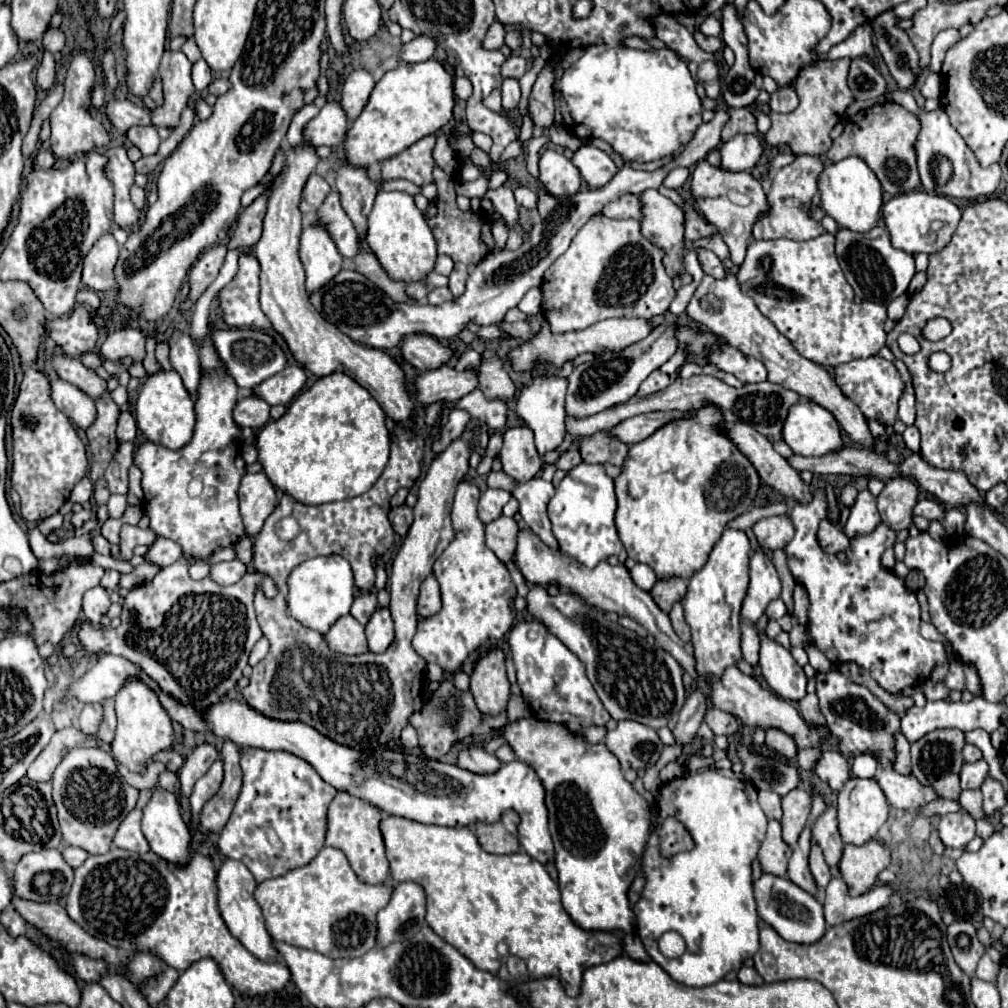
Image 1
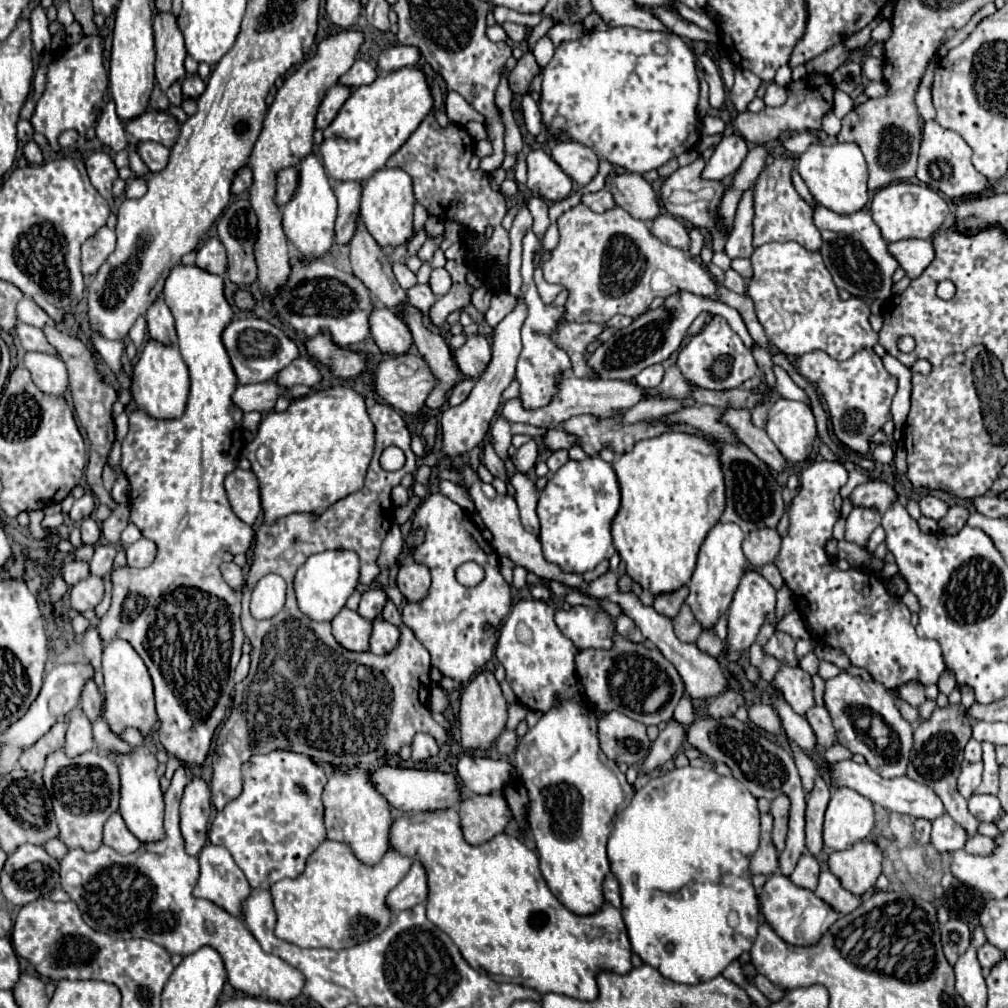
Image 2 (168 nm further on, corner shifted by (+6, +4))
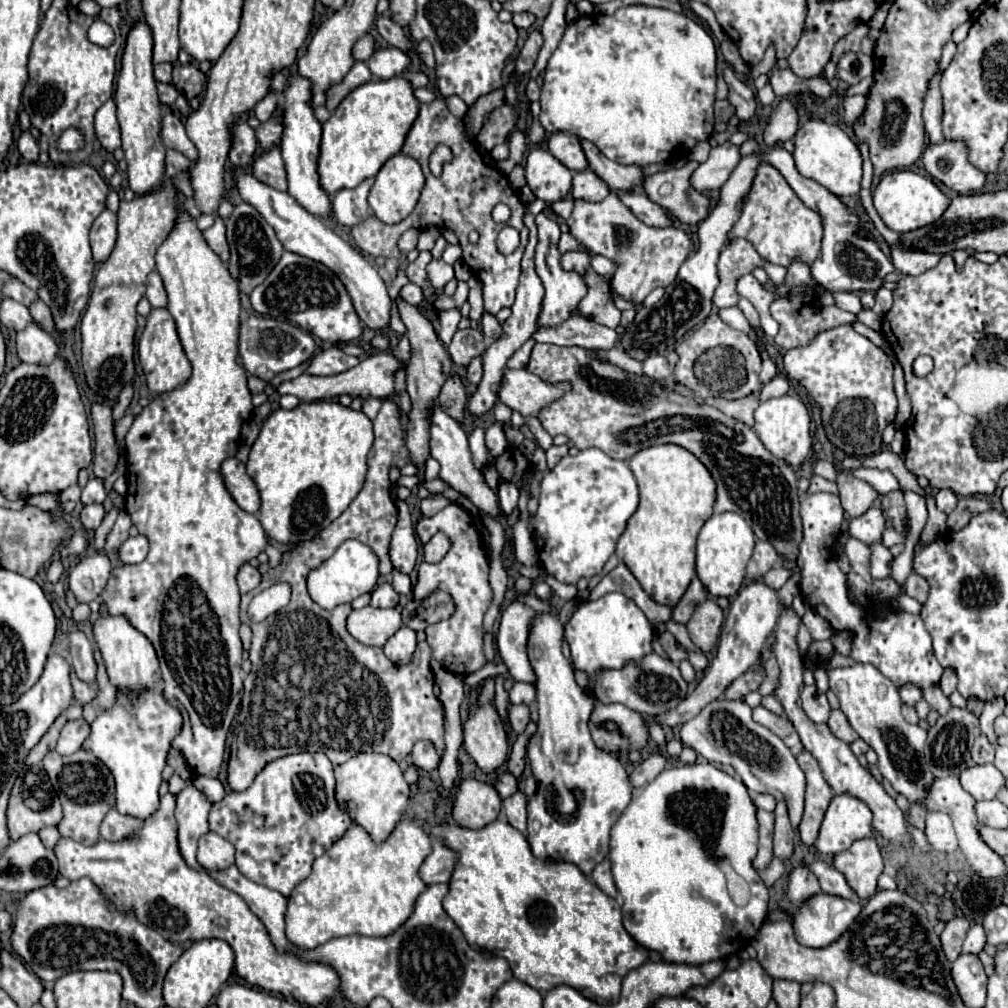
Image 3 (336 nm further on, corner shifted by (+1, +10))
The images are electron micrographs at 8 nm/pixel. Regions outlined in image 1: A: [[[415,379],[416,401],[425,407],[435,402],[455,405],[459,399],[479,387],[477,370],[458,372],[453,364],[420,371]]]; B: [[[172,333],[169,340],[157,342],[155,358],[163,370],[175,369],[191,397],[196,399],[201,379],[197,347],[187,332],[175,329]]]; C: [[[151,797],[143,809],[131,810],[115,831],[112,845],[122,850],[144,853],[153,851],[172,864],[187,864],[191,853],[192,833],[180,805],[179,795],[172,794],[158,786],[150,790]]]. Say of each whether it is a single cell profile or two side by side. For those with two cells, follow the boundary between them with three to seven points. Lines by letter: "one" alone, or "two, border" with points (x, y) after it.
A: one
B: two, border (167, 341), (168, 361), (174, 368)
C: two, border (142, 809), (140, 829), (150, 850)

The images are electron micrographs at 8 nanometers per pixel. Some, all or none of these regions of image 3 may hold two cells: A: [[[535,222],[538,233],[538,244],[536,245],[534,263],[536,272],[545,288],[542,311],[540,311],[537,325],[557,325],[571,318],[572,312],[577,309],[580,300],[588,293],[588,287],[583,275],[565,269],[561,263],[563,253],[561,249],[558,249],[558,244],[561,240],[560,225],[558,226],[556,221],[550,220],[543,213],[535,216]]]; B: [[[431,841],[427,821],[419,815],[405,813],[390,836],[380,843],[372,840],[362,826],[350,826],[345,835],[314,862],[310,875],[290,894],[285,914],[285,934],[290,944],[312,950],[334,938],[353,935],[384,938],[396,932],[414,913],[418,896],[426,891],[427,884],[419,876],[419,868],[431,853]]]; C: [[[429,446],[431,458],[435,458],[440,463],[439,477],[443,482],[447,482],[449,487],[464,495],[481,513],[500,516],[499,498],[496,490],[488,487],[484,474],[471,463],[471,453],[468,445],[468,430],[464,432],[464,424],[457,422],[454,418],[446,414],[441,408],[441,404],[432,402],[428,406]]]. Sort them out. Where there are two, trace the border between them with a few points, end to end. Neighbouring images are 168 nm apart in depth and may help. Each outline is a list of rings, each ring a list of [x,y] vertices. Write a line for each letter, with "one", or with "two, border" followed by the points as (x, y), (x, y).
A: one
B: one
C: one

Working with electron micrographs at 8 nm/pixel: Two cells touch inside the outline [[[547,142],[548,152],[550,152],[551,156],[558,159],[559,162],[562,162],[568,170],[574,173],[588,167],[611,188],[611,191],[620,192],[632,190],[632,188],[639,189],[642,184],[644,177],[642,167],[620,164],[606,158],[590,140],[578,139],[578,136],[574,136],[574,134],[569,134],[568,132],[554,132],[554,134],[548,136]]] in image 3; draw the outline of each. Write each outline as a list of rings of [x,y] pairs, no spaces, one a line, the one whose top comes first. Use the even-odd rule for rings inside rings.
[[[554,132],[548,136],[547,142],[551,156],[562,162],[572,173],[580,172],[588,166],[578,136],[568,132]]]
[[[580,139],[580,144],[586,156],[587,167],[594,171],[611,188],[611,191],[640,188],[644,177],[642,167],[620,164],[606,158],[590,140]]]

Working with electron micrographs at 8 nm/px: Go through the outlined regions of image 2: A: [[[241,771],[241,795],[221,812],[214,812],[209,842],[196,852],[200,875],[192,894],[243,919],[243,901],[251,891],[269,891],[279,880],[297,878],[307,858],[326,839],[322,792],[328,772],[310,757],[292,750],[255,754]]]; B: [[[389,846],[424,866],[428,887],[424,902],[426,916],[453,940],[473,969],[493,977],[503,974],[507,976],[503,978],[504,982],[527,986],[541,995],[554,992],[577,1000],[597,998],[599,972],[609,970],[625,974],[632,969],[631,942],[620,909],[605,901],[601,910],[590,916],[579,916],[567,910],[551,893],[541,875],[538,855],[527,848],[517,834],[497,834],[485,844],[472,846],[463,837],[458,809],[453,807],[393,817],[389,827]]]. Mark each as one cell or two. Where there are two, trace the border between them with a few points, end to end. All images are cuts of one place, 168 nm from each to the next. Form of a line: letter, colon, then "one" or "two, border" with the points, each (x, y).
A: two, border (209, 842), (222, 845), (226, 849), (253, 889)
B: one

